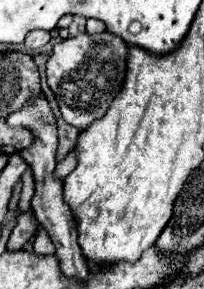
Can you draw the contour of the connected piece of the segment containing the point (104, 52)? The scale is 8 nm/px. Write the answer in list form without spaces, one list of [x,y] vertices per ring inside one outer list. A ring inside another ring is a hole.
[[[110,33],[76,35],[54,45],[52,55],[46,63],[46,79],[56,95],[60,113],[64,121],[80,131],[100,117],[104,117],[106,107],[112,103],[114,95],[120,95],[126,77],[128,45]]]

